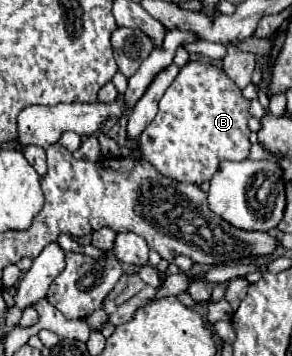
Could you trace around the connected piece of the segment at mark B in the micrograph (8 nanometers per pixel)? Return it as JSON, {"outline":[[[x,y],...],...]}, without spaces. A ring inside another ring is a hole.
{"outline":[[[190,61],[174,83],[166,89],[164,97],[160,99],[160,109],[156,119],[144,129],[140,137],[140,149],[144,159],[154,165],[164,177],[180,181],[180,183],[192,183],[200,185],[204,181],[210,181],[216,173],[220,161],[244,161],[250,153],[250,99],[242,97],[242,89],[218,67],[204,63],[204,61]]]}

